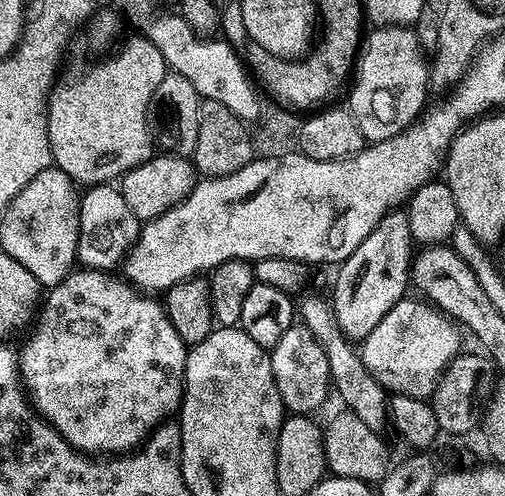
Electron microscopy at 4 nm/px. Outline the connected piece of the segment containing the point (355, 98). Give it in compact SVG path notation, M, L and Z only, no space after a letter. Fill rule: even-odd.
M378 26L368 31L367 41L355 63L353 91L349 94L348 109L358 124L366 143L382 142L405 130L412 122L420 119L426 109L425 93L431 90L429 81L430 63L421 49L421 43L408 26Z

